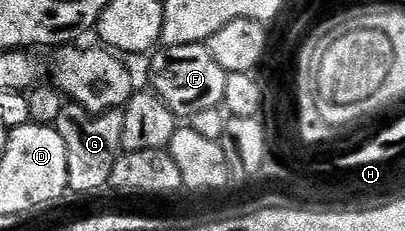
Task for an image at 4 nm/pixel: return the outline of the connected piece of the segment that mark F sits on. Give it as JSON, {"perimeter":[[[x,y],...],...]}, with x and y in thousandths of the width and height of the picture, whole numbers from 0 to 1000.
{"perimeter":[[[509,186],[402,199],[373,251],[370,377],[410,437],[435,506],[467,511],[496,476],[536,468],[553,446],[563,316],[546,268],[526,251]]]}

